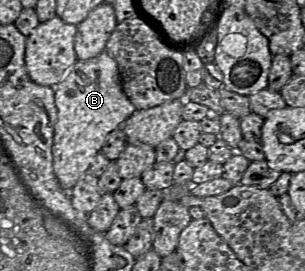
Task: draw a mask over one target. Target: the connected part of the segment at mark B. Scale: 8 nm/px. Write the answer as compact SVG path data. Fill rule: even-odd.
M106 51L87 60L77 59L64 79L55 86L54 91L57 122L54 127L52 146L53 169L61 187L70 192L101 151L107 136L116 128L121 127L137 109L122 89L117 63Z

